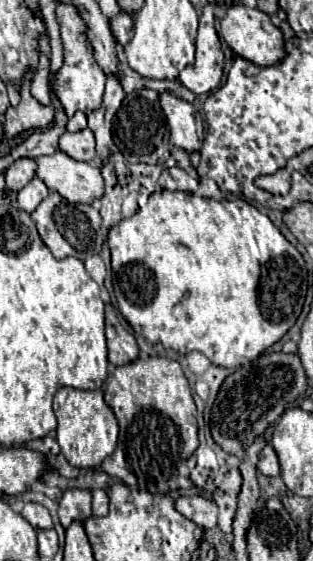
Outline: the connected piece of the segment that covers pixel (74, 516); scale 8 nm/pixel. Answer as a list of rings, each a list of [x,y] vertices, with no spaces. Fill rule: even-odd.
[[[78,488],[66,490],[58,506],[60,524],[68,528],[72,522],[84,522],[92,514],[90,500],[92,500],[90,490],[78,490]]]

